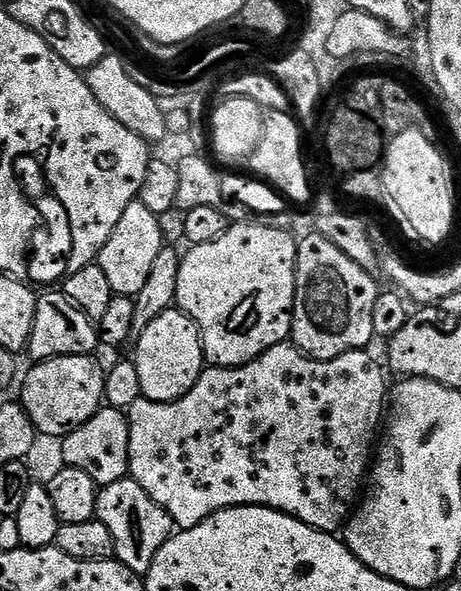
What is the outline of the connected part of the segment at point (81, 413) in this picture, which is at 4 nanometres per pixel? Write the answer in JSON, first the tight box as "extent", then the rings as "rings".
{"extent":[18,355,105,437],"rings":[[[71,355],[41,359],[28,371],[18,402],[26,409],[32,424],[41,436],[63,437],[86,425],[104,403],[105,368],[92,355]]]}

